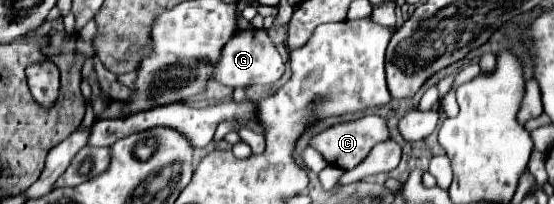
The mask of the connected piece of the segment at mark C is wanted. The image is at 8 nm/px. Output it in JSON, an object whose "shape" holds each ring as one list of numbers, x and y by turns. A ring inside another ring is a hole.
{"shape":[[366,115,362,119,356,119,356,121,344,121,344,123,336,123,328,129,324,129,322,133,314,135,310,139,310,145,334,167,340,167,340,169,354,169,358,163,362,163,370,149,376,145,376,143,382,143,382,141,388,141,390,139,390,131,388,131,388,123,378,117,378,115]]}

